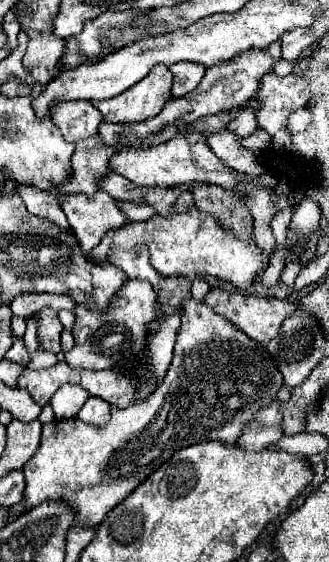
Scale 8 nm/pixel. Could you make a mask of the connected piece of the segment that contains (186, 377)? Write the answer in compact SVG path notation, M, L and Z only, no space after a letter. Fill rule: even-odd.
M192 300L192 308L188 304L188 312L186 308L182 312L174 358L160 388L156 388L156 392L140 404L132 404L124 410L112 406L110 422L106 426L86 424L78 418L42 424L40 446L22 468L26 478L24 510L36 508L44 500L60 500L72 508L76 516L74 526L92 528L98 526L104 516L126 496L130 496L152 472L156 472L160 464L168 462L176 450L202 440L222 440L226 444L234 444L252 414L276 398L276 392L282 388L282 376L276 372L276 364L264 346L248 340L248 336L228 324L228 320L218 318L220 316L216 316L206 304Z

